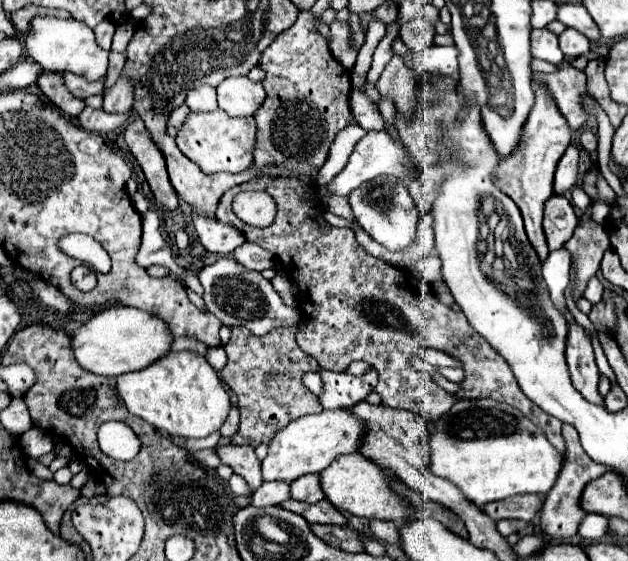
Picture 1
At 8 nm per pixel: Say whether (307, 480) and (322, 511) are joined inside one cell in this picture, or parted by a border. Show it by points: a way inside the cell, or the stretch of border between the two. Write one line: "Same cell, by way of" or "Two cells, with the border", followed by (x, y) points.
Two cells, with the border (290, 498), (295, 499), (296, 501), (301, 501), (309, 504), (317, 503), (318, 501), (321, 501), (325, 498)

